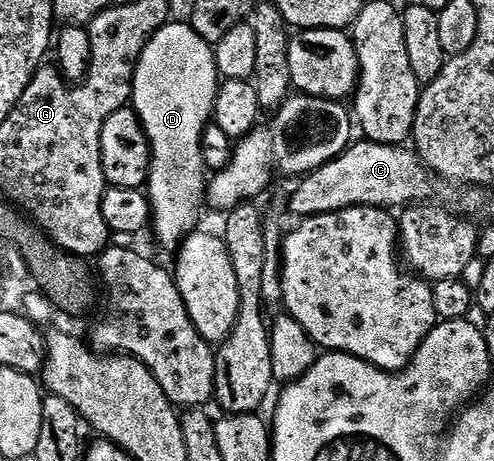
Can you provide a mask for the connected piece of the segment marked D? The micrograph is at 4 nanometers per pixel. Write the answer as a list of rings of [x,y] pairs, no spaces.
[[[169,23],[161,27],[151,39],[146,43],[146,47],[140,53],[140,59],[136,62],[136,74],[132,77],[132,100],[131,108],[136,110],[140,116],[140,125],[144,128],[144,134],[148,137],[148,148],[152,151],[152,161],[148,164],[148,179],[146,182],[146,196],[150,206],[150,225],[156,228],[156,237],[166,248],[175,250],[180,242],[197,228],[200,221],[200,208],[206,205],[206,166],[202,155],[202,139],[204,138],[204,128],[212,121],[212,108],[216,102],[216,90],[218,88],[218,74],[216,71],[216,54],[213,46],[203,41],[194,30],[191,24],[175,25]]]

